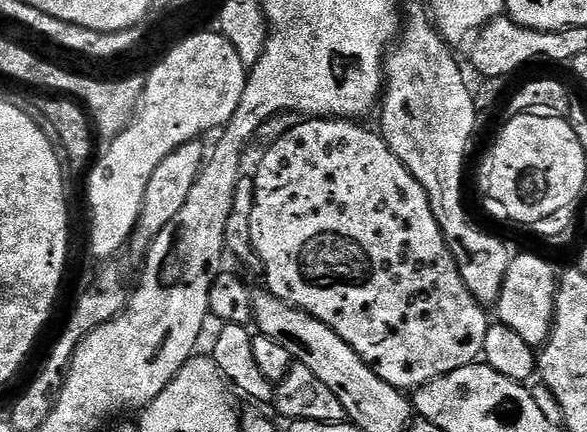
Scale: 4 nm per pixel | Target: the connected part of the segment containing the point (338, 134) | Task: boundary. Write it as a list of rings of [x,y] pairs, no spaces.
[[[304,119],[294,127],[294,131],[286,131],[282,139],[263,150],[264,158],[254,172],[256,190],[254,211],[250,215],[250,239],[260,260],[262,274],[268,280],[267,292],[342,335],[342,339],[346,339],[346,343],[350,343],[350,347],[354,347],[360,358],[382,379],[386,379],[386,383],[401,391],[415,391],[442,375],[450,375],[450,371],[458,371],[458,367],[474,365],[481,360],[490,324],[489,310],[480,305],[478,299],[470,295],[466,283],[462,283],[462,275],[454,255],[448,249],[444,233],[438,227],[438,219],[434,219],[434,211],[422,183],[410,175],[402,159],[390,151],[375,128],[363,129],[360,125],[363,124],[352,119]]]

